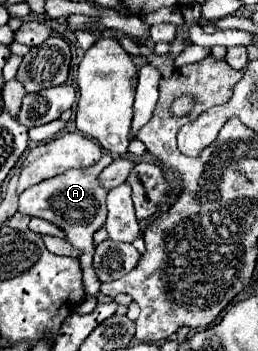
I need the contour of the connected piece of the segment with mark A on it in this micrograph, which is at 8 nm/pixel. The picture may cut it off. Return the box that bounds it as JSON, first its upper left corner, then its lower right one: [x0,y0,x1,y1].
[19,152,113,296]

